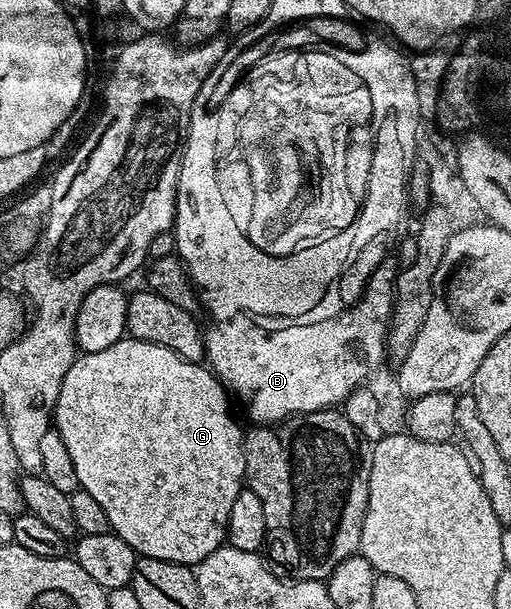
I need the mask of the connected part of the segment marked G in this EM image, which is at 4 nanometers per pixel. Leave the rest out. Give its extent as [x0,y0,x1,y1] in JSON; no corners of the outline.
[55,336,246,568]

